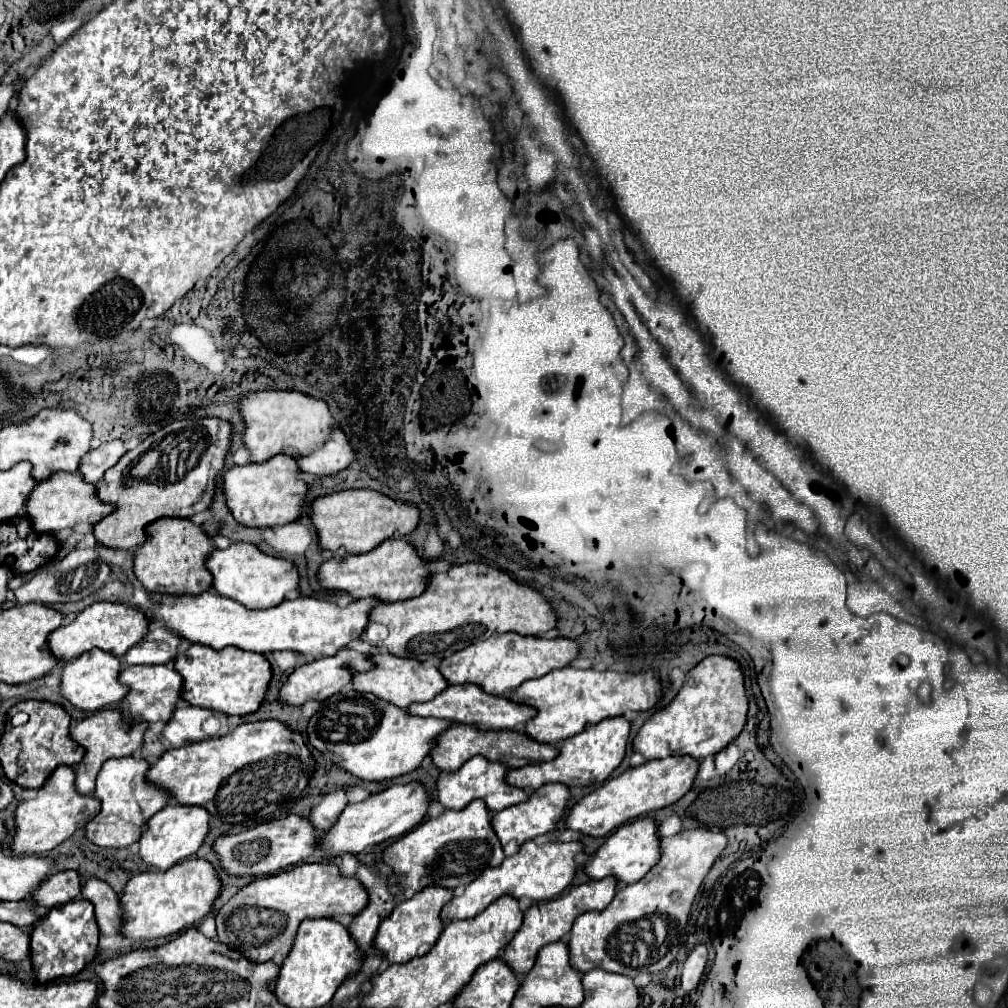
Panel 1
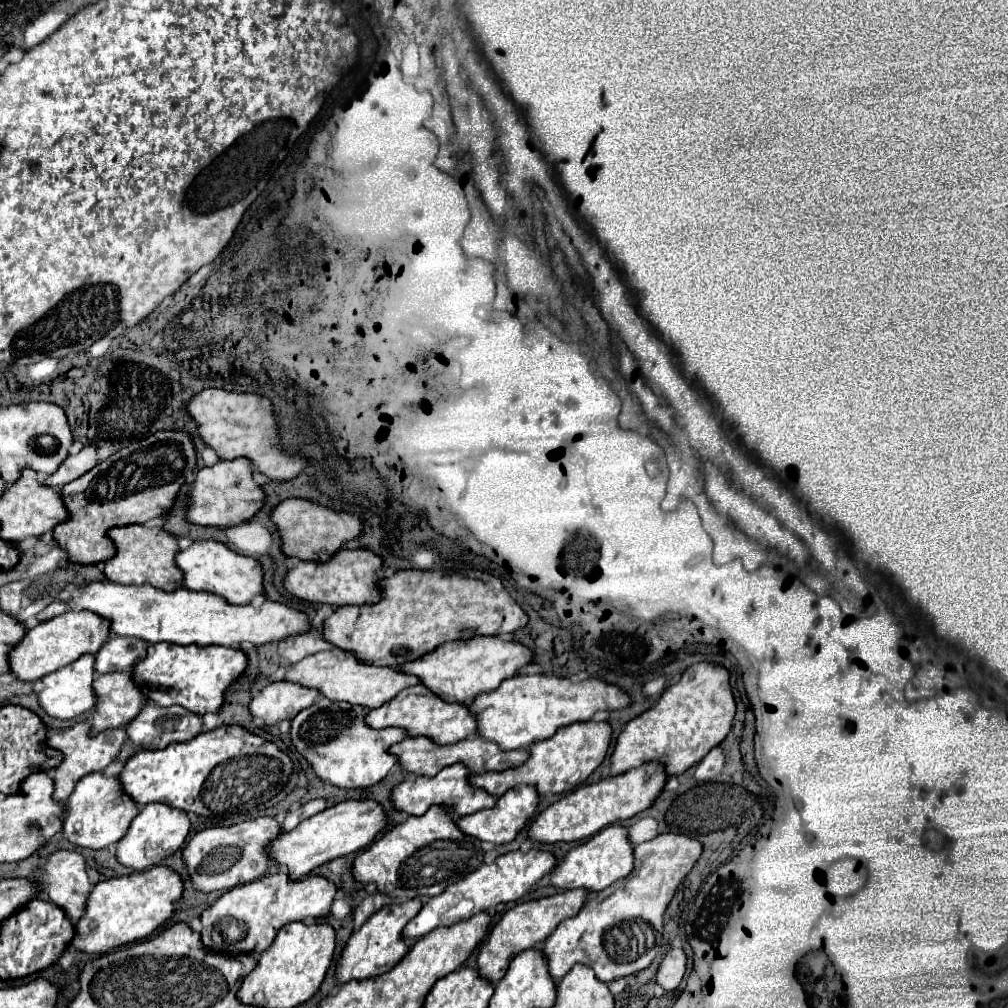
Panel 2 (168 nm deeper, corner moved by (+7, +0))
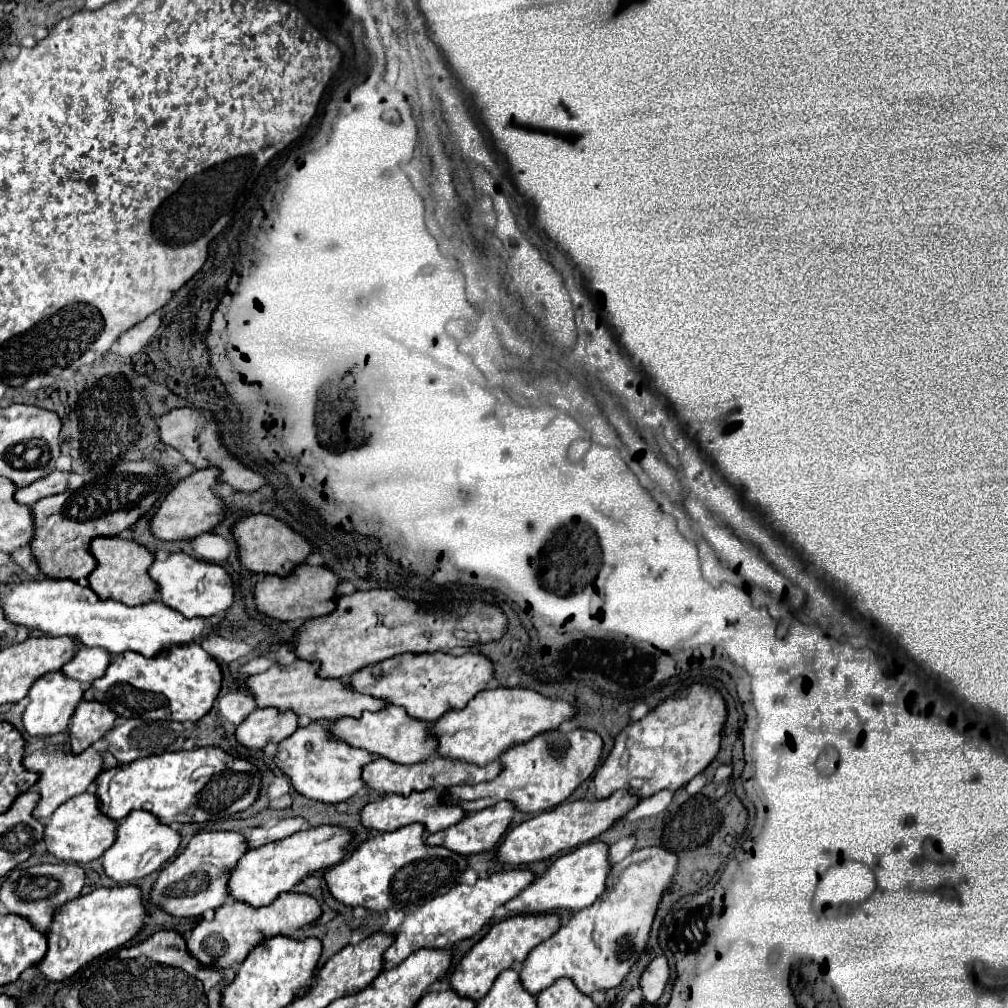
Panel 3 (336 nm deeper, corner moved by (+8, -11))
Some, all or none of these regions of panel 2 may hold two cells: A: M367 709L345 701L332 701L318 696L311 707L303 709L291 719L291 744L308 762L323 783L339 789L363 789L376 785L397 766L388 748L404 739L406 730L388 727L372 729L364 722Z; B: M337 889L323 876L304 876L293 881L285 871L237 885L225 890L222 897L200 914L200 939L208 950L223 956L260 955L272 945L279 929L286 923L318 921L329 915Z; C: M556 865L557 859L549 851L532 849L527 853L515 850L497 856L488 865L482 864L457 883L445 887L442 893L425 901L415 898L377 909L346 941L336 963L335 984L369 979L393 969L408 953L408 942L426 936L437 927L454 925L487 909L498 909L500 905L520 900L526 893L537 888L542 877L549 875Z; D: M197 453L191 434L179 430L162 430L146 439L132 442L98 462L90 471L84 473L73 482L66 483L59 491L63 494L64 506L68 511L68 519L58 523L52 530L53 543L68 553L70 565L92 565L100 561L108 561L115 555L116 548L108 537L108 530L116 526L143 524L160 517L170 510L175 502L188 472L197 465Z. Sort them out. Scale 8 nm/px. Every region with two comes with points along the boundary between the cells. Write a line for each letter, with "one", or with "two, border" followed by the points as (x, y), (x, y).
A: one
B: one
C: two, border (423, 901), (419, 910), (401, 930), (401, 936), (408, 941)
D: one

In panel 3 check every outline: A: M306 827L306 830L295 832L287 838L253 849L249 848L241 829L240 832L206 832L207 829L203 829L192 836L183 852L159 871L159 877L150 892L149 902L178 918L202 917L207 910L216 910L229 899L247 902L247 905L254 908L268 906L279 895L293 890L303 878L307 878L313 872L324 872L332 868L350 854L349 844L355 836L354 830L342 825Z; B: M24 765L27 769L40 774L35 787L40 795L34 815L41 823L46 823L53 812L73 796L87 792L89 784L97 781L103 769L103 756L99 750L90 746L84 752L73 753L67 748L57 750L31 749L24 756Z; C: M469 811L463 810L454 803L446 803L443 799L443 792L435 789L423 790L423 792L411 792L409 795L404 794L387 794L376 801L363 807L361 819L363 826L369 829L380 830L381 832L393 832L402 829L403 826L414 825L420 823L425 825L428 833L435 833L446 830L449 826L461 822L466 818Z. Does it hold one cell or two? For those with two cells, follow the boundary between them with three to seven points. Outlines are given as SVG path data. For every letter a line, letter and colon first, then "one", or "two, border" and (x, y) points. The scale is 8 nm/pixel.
A: two, border (249, 848), (230, 872), (228, 889), (231, 898)
B: one
C: one

